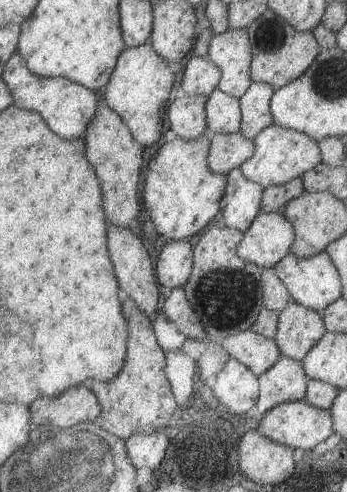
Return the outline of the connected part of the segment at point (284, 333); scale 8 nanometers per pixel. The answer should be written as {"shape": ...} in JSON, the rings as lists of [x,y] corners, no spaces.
{"shape":[[[290,301],[278,313],[273,341],[281,356],[301,361],[325,332],[320,313]]]}

